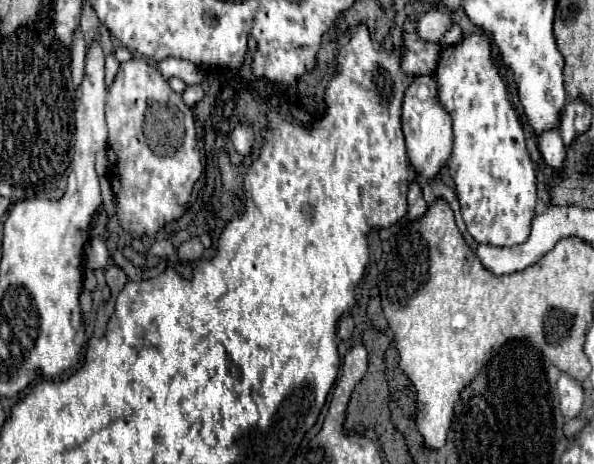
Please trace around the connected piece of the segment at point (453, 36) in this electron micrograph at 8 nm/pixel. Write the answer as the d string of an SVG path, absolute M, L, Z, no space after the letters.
M454 24L443 37L441 45L446 48L447 46L453 46L453 44L458 44L463 40L463 33L458 24Z

